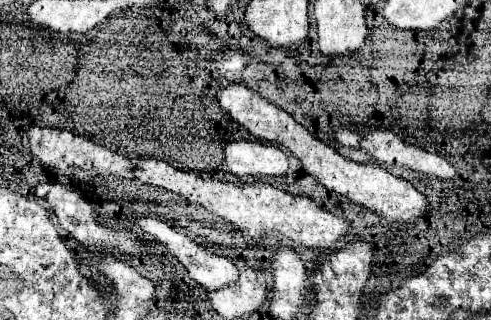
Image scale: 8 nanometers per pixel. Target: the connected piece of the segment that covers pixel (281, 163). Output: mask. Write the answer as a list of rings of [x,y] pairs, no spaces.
[[[246,140],[228,142],[224,146],[224,156],[230,172],[242,182],[250,182],[252,178],[262,182],[268,178],[276,180],[288,172],[288,156],[274,144]]]

